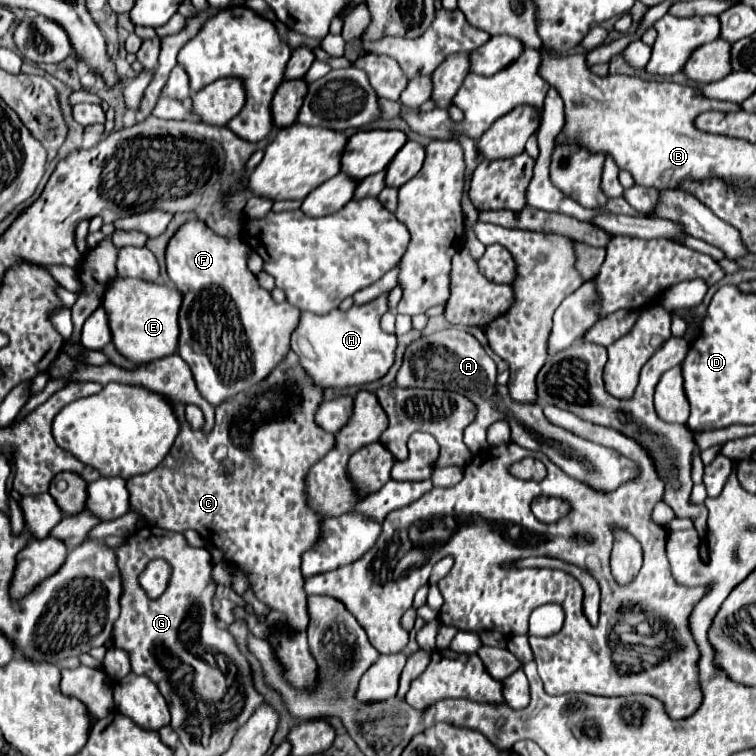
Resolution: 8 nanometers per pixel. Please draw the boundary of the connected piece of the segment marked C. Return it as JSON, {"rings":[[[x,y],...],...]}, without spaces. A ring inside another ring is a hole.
{"rings":[[[291,349],[291,351],[287,353],[287,357],[257,385],[257,391],[237,393],[237,395],[229,397],[227,401],[223,401],[221,405],[215,407],[215,427],[213,427],[209,433],[205,433],[205,431],[201,431],[201,429],[193,429],[193,427],[187,423],[187,419],[185,419],[185,409],[183,409],[183,405],[175,405],[175,403],[173,403],[173,409],[175,409],[175,415],[177,415],[177,419],[179,419],[181,431],[179,431],[179,435],[177,435],[171,451],[169,451],[169,453],[165,455],[165,459],[163,459],[153,471],[149,471],[147,475],[135,475],[135,477],[127,479],[127,491],[129,491],[131,511],[135,511],[135,513],[139,513],[141,517],[145,517],[147,523],[151,521],[151,525],[161,527],[161,529],[167,529],[167,531],[179,531],[179,533],[181,533],[183,529],[189,527],[189,529],[195,529],[203,539],[205,539],[205,535],[207,535],[207,541],[205,541],[205,543],[215,545],[217,549],[221,549],[223,557],[225,557],[227,561],[235,563],[235,565],[245,573],[245,577],[247,577],[247,581],[249,581],[251,591],[255,593],[255,597],[257,597],[261,603],[265,603],[269,609],[281,611],[281,613],[287,617],[289,625],[295,627],[295,629],[307,629],[307,621],[309,621],[309,617],[307,617],[307,593],[303,591],[303,575],[301,575],[301,569],[299,569],[299,565],[301,565],[301,555],[315,545],[315,541],[317,541],[317,537],[319,537],[321,521],[323,521],[321,515],[313,513],[313,511],[305,505],[305,497],[303,497],[303,477],[305,477],[305,473],[309,471],[309,467],[311,467],[313,463],[317,463],[321,457],[325,457],[325,455],[335,447],[335,435],[323,431],[323,429],[315,423],[315,413],[317,413],[317,409],[319,409],[319,405],[321,405],[321,401],[323,401],[323,395],[325,395],[325,389],[319,387],[319,385],[315,385],[315,381],[309,377],[309,373],[307,373],[307,371],[303,369],[303,365],[299,363],[297,353],[293,353],[293,349]],[[245,429],[255,429],[253,439],[251,439],[251,445],[249,445],[247,451],[245,451]]]}

